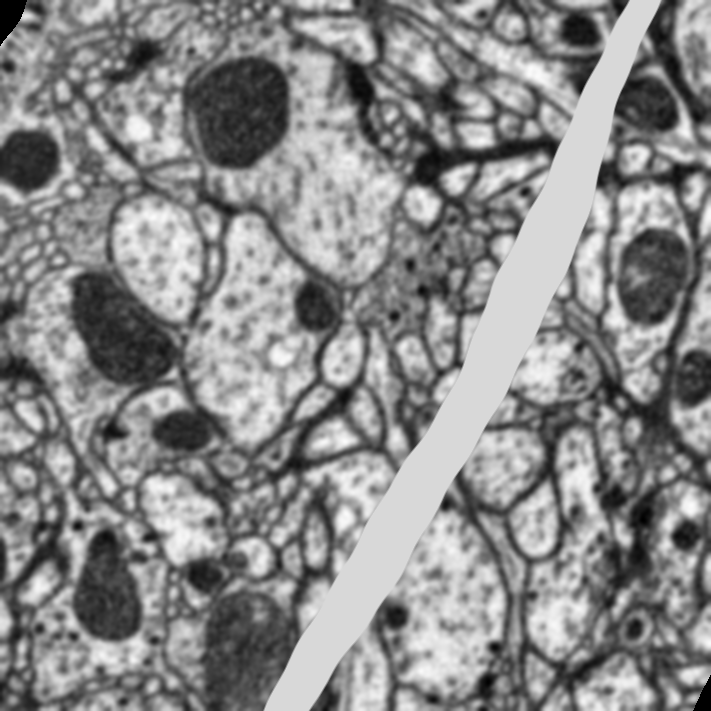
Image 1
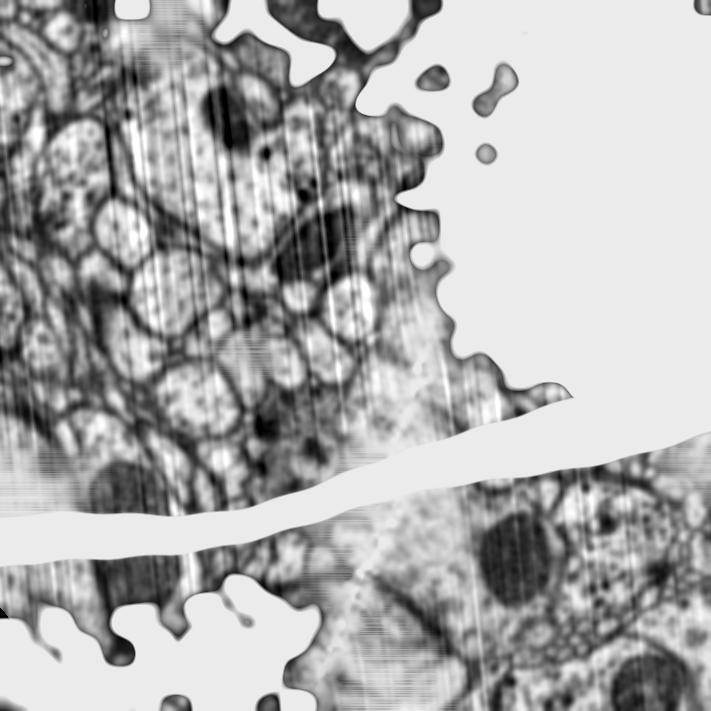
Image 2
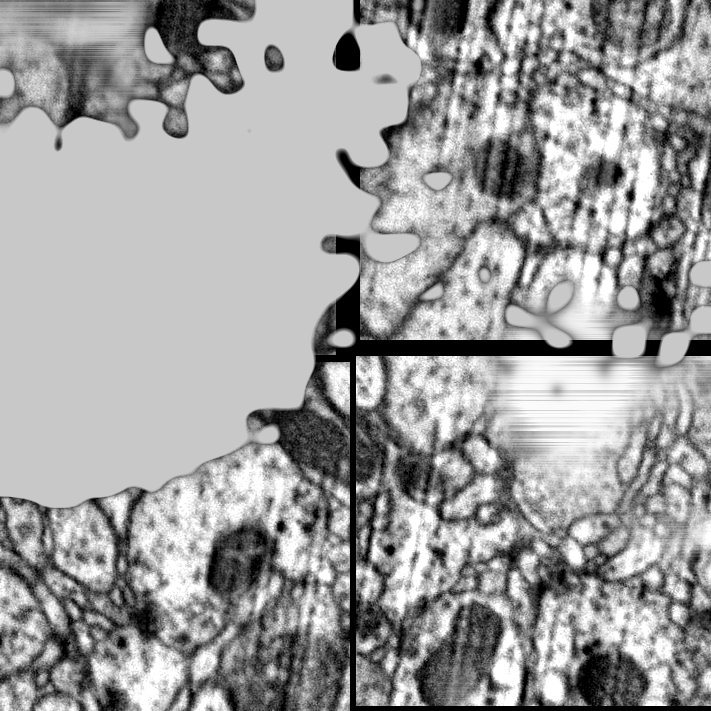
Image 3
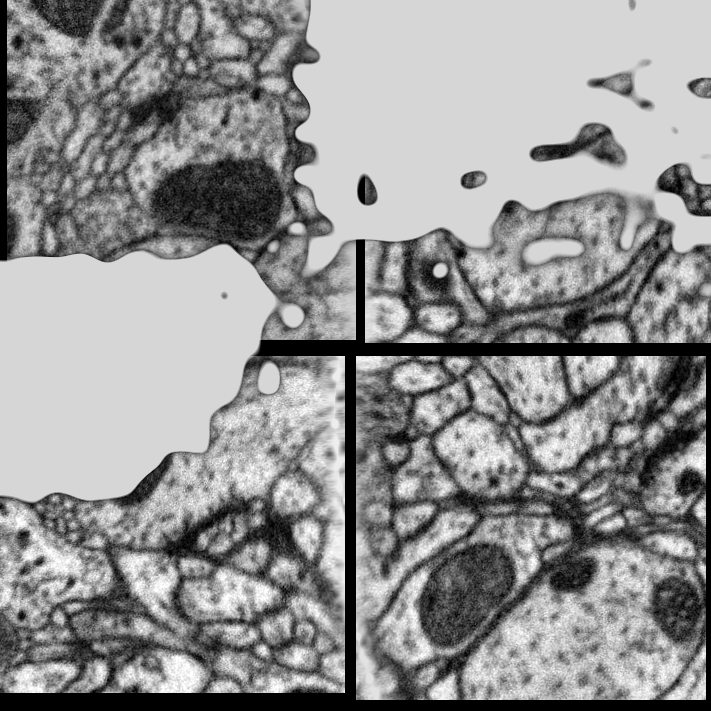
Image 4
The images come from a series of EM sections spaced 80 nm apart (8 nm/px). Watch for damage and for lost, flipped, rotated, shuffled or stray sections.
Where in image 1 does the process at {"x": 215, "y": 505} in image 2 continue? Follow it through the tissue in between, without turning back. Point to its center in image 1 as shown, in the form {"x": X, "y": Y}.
{"x": 503, "y": 248}

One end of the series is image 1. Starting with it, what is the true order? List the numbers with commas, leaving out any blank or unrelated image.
1, 4, 2, 3

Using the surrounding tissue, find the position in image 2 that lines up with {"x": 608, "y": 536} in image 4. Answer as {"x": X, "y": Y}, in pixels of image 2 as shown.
{"x": 39, "y": 399}

